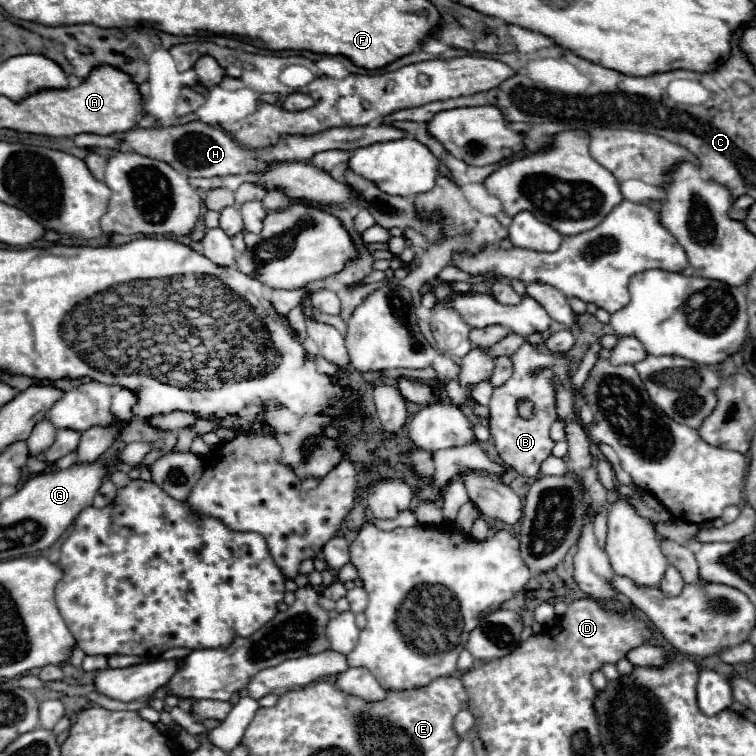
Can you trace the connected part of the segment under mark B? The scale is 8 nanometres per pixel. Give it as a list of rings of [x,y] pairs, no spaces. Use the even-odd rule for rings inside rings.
[[[525,342],[511,356],[511,362],[513,362],[513,376],[503,386],[493,388],[493,396],[491,396],[491,402],[489,402],[489,432],[491,432],[493,446],[499,452],[499,456],[503,458],[503,462],[507,466],[511,466],[517,474],[533,478],[533,476],[539,474],[541,462],[551,454],[551,450],[555,446],[555,442],[549,436],[549,428],[557,420],[557,388],[555,388],[555,384],[567,384],[569,382],[571,358],[567,358],[567,356],[555,356],[555,354],[541,354],[529,342]],[[533,370],[539,370],[539,374],[533,376]],[[521,400],[531,400],[533,402],[533,416],[531,418],[523,418],[517,412]]]

